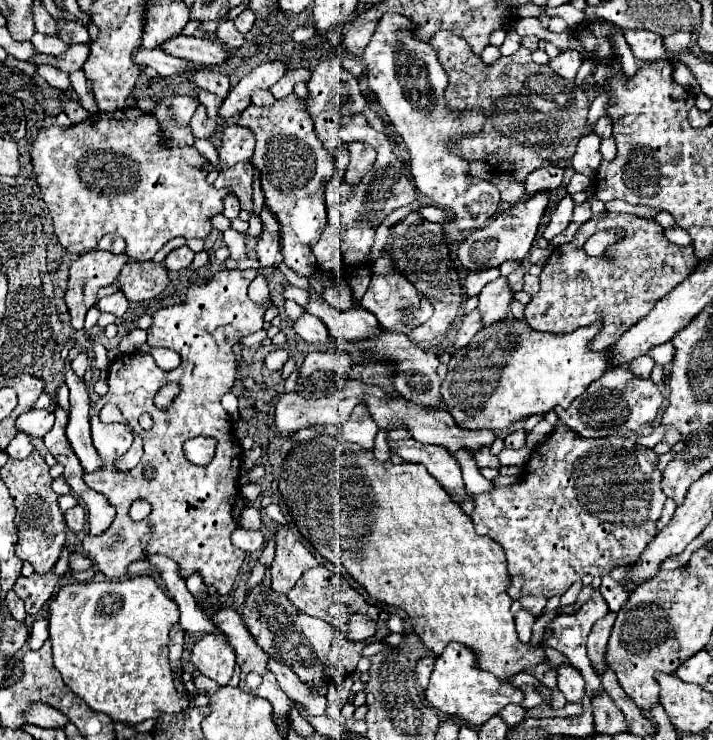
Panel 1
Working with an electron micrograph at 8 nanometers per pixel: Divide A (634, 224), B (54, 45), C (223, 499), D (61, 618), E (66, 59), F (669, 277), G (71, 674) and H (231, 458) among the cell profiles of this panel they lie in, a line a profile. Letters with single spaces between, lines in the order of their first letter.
A F
B
C H
D G
E

